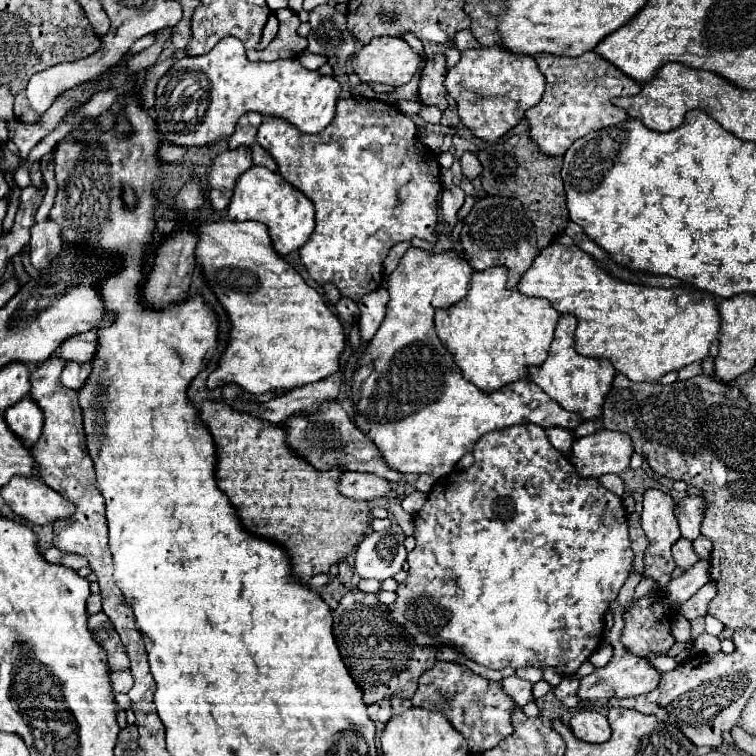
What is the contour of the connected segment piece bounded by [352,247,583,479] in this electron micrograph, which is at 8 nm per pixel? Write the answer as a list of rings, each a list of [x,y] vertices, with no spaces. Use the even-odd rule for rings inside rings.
[[[409,247],[401,257],[397,269],[387,277],[387,315],[359,361],[359,367],[353,375],[352,392],[354,400],[358,399],[357,409],[361,413],[361,419],[355,419],[355,425],[377,445],[385,461],[401,473],[429,473],[435,479],[441,479],[449,475],[455,463],[473,449],[481,435],[495,429],[519,423],[537,423],[545,429],[557,425],[573,431],[583,423],[581,413],[565,411],[529,379],[513,381],[497,391],[485,393],[463,377],[453,355],[449,355],[449,349],[435,333],[433,315],[435,307],[453,305],[455,301],[465,297],[465,293],[469,291],[467,283],[471,283],[473,273],[475,269],[467,261],[467,257],[455,249],[427,253],[419,247]]]

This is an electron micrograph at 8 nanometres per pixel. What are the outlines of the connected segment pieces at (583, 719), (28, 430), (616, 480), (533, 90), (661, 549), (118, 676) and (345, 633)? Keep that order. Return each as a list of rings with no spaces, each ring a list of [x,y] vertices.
[[[577,711],[571,719],[571,731],[577,739],[589,743],[603,743],[611,737],[609,721],[599,711]]]
[[[25,397],[23,401],[7,407],[3,411],[7,425],[11,425],[11,431],[23,439],[23,443],[33,445],[39,435],[41,435],[41,427],[43,427],[43,411],[39,407],[35,407],[35,401]]]
[[[603,475],[603,477],[599,477],[597,479],[603,487],[607,487],[609,491],[613,491],[615,495],[623,495],[623,491],[625,491],[625,487],[623,487],[623,481],[621,481],[621,477],[619,475]]]
[[[491,45],[463,51],[459,63],[445,75],[445,89],[457,101],[463,125],[479,139],[495,141],[515,127],[527,109],[539,103],[545,91],[545,77],[533,57]]]
[[[645,489],[643,491],[641,527],[649,539],[649,547],[645,551],[645,575],[651,575],[661,585],[661,589],[665,589],[665,585],[669,583],[671,573],[675,569],[675,561],[671,557],[671,547],[681,537],[677,517],[675,517],[675,501],[671,499],[671,495],[667,495],[659,489]]]
[[[117,671],[117,673],[111,673],[111,687],[115,693],[127,693],[133,685],[133,679],[131,679],[131,673],[129,671]]]
[[[353,587],[331,613],[335,641],[351,677],[363,689],[363,701],[371,705],[381,701],[385,695],[411,699],[417,691],[417,679],[421,673],[435,665],[437,647],[417,645],[415,639],[407,637],[403,627],[393,621],[391,611],[377,599],[377,595],[363,593],[357,587]]]

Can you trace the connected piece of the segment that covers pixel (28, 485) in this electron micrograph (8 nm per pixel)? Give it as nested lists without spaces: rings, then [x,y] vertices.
[[[13,477],[1,489],[1,497],[15,515],[33,525],[55,523],[59,519],[69,519],[75,513],[75,505],[45,485],[39,477]]]

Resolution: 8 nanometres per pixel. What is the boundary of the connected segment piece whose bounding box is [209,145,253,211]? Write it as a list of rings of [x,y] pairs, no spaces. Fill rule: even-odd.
[[[247,145],[221,153],[209,169],[209,201],[213,209],[221,211],[229,205],[235,181],[253,167],[251,149]]]

